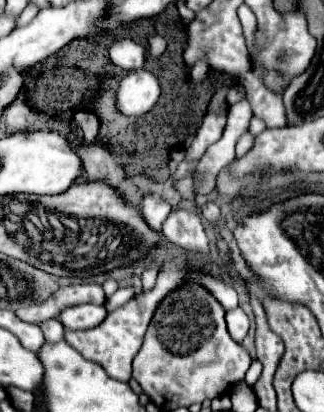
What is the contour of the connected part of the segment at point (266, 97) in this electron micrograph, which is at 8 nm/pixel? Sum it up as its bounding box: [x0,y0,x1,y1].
[239,66,287,128]

